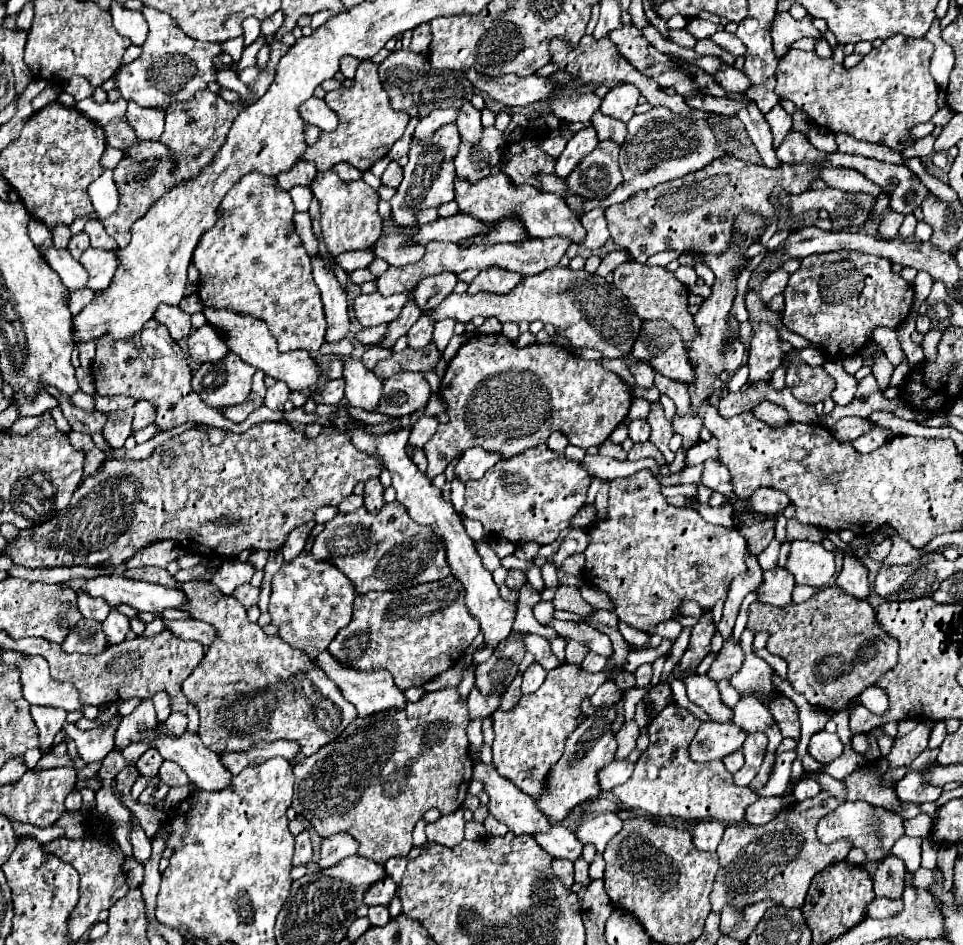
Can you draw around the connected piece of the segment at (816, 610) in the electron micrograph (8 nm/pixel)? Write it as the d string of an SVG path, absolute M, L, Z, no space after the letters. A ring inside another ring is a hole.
M824 586L810 600L784 608L756 600L750 604L746 628L770 632L766 648L786 660L792 688L804 694L812 706L830 712L844 710L898 662L898 642L876 626L868 600L854 598L838 586Z

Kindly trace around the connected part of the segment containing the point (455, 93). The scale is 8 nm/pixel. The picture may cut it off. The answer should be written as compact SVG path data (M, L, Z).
M412 50L390 52L390 56L378 64L378 76L390 96L394 110L406 110L412 118L424 118L436 108L458 108L474 94L474 86L470 86L468 78L464 78L462 72L434 70L426 62L426 58L422 58L422 54L416 54Z

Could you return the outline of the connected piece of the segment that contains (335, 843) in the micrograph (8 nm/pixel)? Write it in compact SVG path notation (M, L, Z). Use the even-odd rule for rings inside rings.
M338 832L334 836L328 836L322 840L322 850L320 850L320 868L330 868L336 862L340 862L342 858L356 854L358 842L352 840L350 834L346 832Z

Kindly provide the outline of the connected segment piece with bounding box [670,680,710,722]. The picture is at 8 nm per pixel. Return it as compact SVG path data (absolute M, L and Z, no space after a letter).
M672 680L672 682L670 682L670 686L672 686L672 692L674 692L674 698L676 698L676 704L678 704L678 706L688 708L688 710L690 710L690 712L694 712L702 722L710 722L710 716L708 716L708 714L704 714L704 712L702 712L702 708L698 708L696 704L692 704L692 702L686 698L686 686L684 686L684 682L682 682L682 680Z

